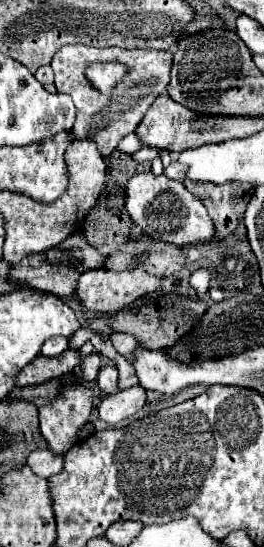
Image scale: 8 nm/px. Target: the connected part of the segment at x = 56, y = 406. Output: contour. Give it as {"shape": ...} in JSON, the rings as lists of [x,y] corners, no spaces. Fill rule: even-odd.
{"shape":[[[93,352],[89,356],[85,356],[79,364],[79,372],[77,372],[77,382],[65,386],[59,396],[47,404],[39,408],[39,424],[41,424],[41,434],[43,438],[49,442],[49,448],[57,454],[65,454],[75,442],[77,442],[77,430],[89,420],[91,410],[93,410],[93,382],[97,380],[97,372],[99,372],[99,354]]]}

